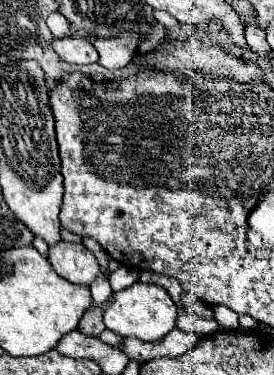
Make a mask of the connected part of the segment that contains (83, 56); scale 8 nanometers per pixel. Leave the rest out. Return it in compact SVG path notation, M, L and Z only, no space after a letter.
M67 36L61 40L53 40L53 50L69 64L93 64L97 62L99 54L87 38Z

